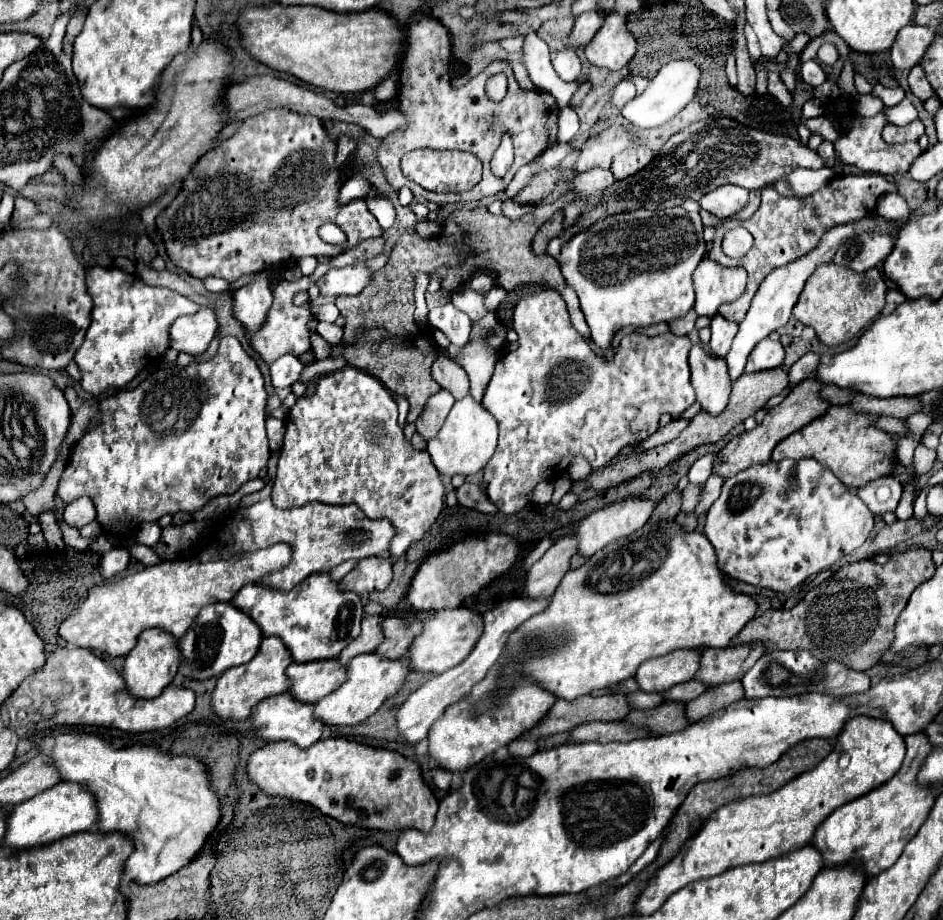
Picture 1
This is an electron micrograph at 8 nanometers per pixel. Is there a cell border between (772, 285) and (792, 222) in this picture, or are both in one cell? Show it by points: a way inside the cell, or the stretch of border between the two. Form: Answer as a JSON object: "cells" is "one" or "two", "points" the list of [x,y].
{"cells":"two","points":[[746,315],[763,279],[775,269],[790,265],[793,261],[800,260],[807,253],[813,252],[822,241],[823,235],[831,229]]}

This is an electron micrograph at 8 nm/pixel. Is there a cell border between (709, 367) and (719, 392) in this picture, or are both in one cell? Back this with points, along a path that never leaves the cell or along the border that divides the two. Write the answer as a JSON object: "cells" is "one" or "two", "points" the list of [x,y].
{"cells":"one","points":[[710,380]]}

